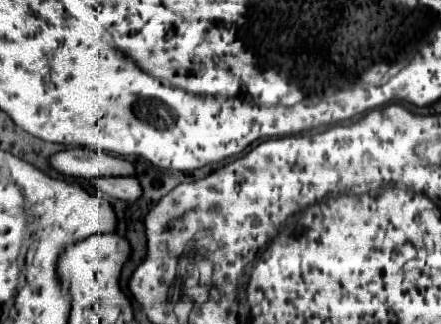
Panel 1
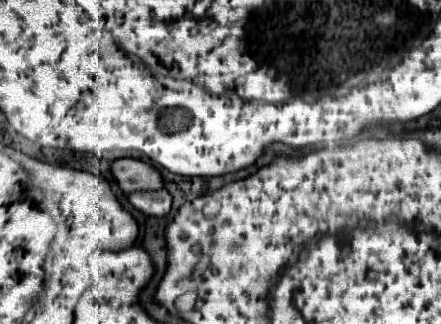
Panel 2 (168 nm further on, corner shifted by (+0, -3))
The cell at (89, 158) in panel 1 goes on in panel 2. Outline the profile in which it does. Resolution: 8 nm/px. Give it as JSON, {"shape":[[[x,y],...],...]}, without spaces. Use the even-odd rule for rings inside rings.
{"shape":[[[135,158],[113,160],[111,174],[123,192],[163,188],[161,174],[151,164],[135,160]]]}

